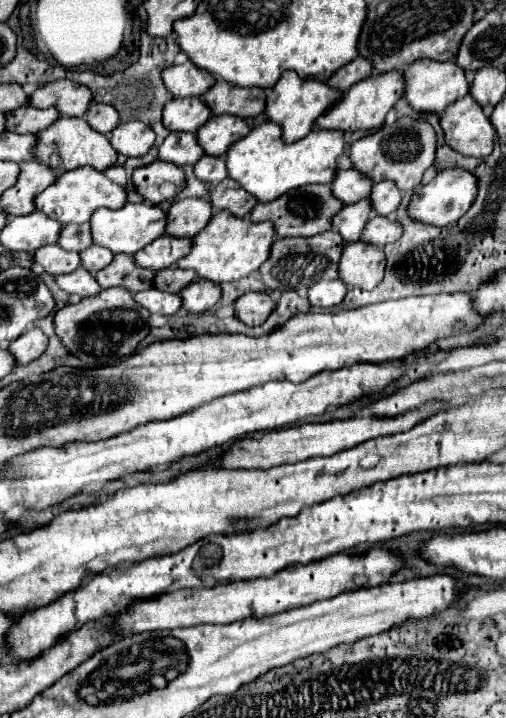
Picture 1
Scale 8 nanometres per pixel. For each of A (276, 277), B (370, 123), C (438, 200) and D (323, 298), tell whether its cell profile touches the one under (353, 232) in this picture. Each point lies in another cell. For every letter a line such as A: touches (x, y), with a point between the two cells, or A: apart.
A: touches (339, 233)
B: apart
C: apart
D: apart

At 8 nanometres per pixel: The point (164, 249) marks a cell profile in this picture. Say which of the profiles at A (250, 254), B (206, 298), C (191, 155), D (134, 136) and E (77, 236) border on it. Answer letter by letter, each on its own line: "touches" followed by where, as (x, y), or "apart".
A: touches (187, 254)
B: apart
C: apart
D: apart
E: apart

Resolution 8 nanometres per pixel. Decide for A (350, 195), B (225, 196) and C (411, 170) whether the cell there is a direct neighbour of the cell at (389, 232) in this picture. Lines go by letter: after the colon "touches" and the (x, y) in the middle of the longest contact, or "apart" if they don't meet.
A: apart
B: apart
C: apart

